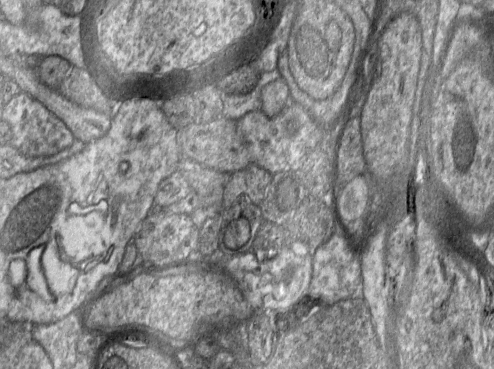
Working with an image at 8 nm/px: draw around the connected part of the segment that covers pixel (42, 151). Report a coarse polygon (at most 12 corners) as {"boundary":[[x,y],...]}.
{"boundary":[[21,92],[5,104],[10,144],[47,157],[75,137],[44,104]]}

